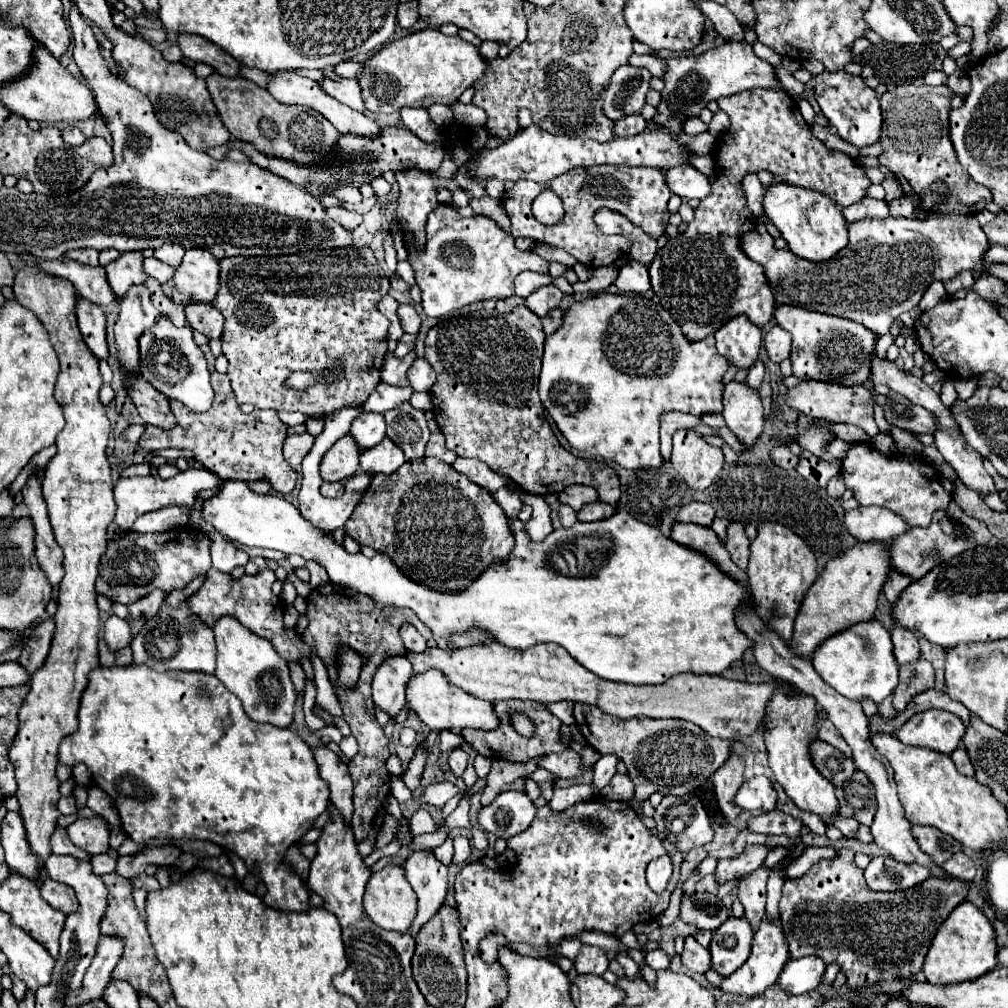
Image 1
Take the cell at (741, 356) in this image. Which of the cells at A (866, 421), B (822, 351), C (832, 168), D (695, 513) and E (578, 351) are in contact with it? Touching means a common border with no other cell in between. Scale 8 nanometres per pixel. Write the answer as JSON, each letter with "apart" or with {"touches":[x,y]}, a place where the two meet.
{"A":"apart","B":"apart","C":{"touches":[732,319]},"D":"apart","E":{"touches":[718,352]}}

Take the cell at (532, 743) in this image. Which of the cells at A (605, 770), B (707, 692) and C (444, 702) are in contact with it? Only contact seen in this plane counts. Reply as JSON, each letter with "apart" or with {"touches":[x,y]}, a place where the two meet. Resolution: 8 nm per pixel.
{"A":"apart","B":{"touches":[521,700]},"C":{"touches":[487,730]}}

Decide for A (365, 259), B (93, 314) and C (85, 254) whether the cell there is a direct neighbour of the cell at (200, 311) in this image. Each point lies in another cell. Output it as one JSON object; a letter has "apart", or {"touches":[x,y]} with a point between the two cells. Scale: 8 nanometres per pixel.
{"A":{"touches":[223,318]},"B":"apart","C":"apart"}

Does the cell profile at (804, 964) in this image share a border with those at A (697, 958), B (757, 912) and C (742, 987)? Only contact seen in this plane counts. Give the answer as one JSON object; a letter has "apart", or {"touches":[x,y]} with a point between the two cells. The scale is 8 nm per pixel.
{"A":"apart","B":"apart","C":{"touches":[781,970]}}

